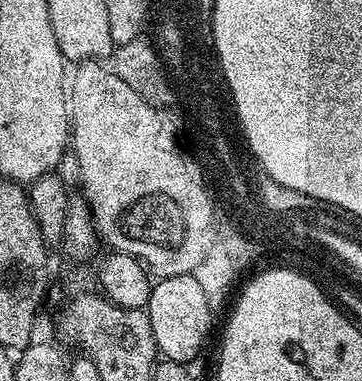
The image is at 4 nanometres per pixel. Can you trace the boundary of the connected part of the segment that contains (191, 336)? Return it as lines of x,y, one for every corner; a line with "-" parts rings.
184,274
154,281
147,313
162,359
192,364
200,356
201,349
209,338
209,329
213,326
215,310
209,306
206,293
195,277

